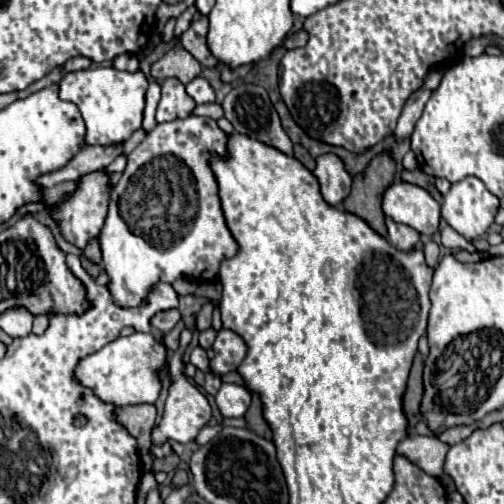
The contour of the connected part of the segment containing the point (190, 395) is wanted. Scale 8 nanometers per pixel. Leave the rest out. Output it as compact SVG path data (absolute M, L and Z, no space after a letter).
M178 374L170 386L162 420L152 430L152 444L162 446L168 440L186 444L196 438L210 418L212 408L206 396L184 374Z

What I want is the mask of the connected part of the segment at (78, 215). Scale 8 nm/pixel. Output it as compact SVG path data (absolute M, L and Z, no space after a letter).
M92 172L80 178L80 188L76 190L76 194L66 200L64 204L56 206L56 218L60 222L62 234L68 242L72 242L78 248L84 248L88 244L90 238L98 236L102 230L102 222L104 222L104 214L108 210L108 196L110 196L110 188L106 186L108 176L104 172Z

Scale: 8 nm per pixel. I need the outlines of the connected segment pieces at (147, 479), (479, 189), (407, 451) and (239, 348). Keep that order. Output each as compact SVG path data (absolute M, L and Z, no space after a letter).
M150 472L144 473L140 479L137 497L146 498L151 489L157 486L156 479Z
M476 176L454 182L442 202L442 218L468 240L488 230L496 210L498 198Z
M406 436L398 448L396 454L408 458L412 464L416 464L426 474L438 478L442 474L446 450L450 450L450 444L440 442L434 436Z
M220 330L214 342L214 360L210 362L216 374L228 374L236 370L246 358L248 346L242 336L232 330Z

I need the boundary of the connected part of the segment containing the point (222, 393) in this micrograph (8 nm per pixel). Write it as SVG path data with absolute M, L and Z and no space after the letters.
M222 384L218 394L214 396L216 406L224 418L240 418L246 414L250 406L250 392L238 384Z

